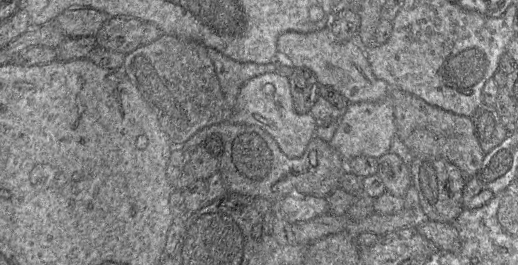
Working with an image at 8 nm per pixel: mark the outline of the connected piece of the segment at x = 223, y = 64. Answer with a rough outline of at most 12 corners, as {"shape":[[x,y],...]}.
{"shape":[[213,48],[214,64],[224,98],[234,108],[247,81],[277,72],[279,61],[238,62]]}

